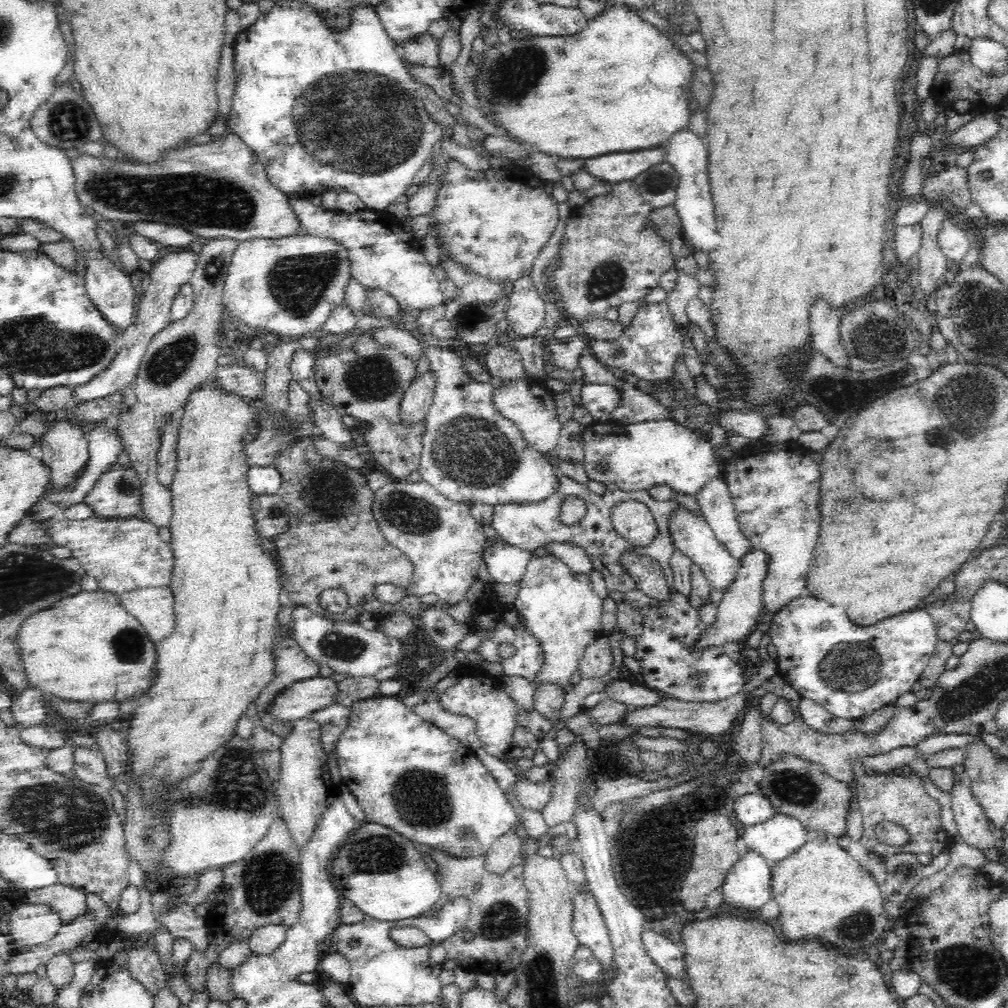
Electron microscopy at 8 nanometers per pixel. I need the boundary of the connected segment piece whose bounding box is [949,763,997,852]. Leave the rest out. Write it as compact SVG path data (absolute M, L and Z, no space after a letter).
M963 763L953 764L950 770L954 775L952 788L949 790L951 809L959 836L982 852L988 847L994 847L997 839L990 832L980 801L974 797L970 786L962 786L962 774L965 771Z

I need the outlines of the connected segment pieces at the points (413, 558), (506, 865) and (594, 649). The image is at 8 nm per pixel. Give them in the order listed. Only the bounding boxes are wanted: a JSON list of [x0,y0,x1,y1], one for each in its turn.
[[372,479,487,604],[484,830,522,873],[579,635,614,678]]

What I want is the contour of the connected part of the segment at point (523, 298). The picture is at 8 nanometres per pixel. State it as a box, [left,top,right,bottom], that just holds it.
[507,273,545,337]

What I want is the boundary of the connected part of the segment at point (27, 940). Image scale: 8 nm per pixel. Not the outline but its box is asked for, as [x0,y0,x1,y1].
[8,902,65,946]

